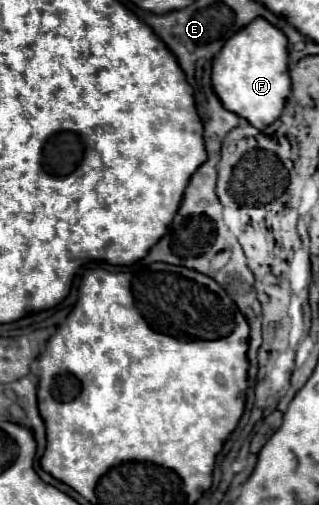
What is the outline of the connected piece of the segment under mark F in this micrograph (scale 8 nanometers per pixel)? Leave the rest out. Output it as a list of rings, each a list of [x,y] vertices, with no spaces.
[[[254,19],[254,23],[248,23],[242,31],[234,33],[212,61],[212,87],[222,105],[256,129],[266,129],[274,123],[290,95],[292,85],[286,45],[288,39],[280,29],[270,25],[266,19]]]

